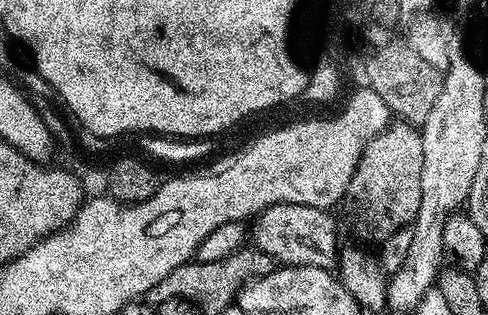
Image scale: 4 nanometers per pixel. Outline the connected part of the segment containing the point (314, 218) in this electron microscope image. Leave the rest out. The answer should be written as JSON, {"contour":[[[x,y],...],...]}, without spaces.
{"contour":[[[275,204],[255,217],[250,240],[256,251],[275,258],[277,265],[331,269],[337,263],[336,220],[331,211],[301,204]]]}

